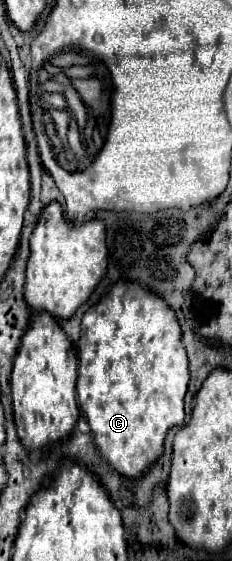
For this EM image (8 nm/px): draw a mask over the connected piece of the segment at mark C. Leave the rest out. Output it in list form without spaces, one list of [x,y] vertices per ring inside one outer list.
[[[117,282],[109,294],[105,298],[101,298],[95,306],[91,306],[81,320],[81,338],[79,338],[79,378],[77,378],[77,400],[79,400],[79,408],[85,414],[91,432],[95,434],[95,442],[97,448],[101,450],[103,458],[123,476],[127,478],[139,478],[161,454],[163,454],[163,440],[167,436],[167,432],[173,426],[181,426],[183,424],[183,398],[187,392],[187,384],[189,384],[189,370],[187,370],[187,354],[185,354],[185,346],[181,342],[181,326],[179,320],[173,312],[173,308],[163,300],[163,296],[151,292],[149,288],[143,288],[139,282]]]

